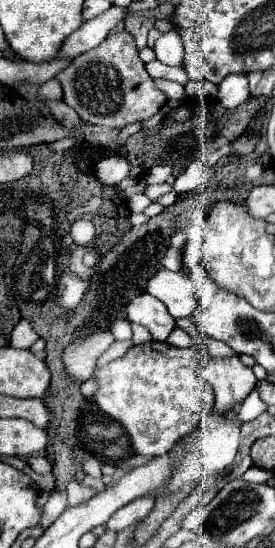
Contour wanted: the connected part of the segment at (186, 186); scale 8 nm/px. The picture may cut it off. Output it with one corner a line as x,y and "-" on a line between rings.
193,160
183,174
177,176
173,188
177,194
185,194
185,192
191,192
191,190
197,190
197,188
203,188
207,186
207,182
211,180
215,168
209,166
207,160

